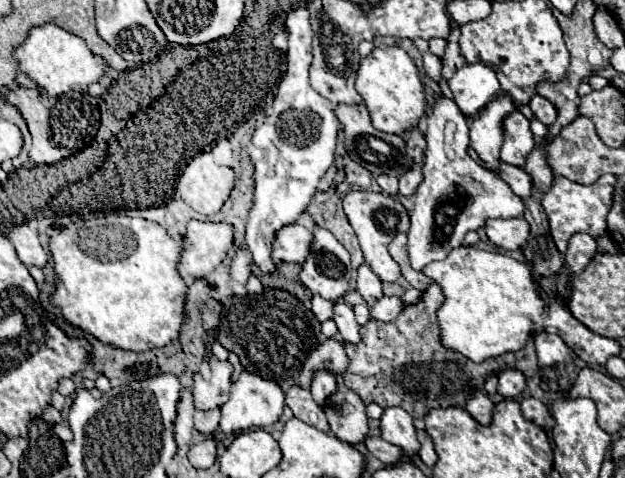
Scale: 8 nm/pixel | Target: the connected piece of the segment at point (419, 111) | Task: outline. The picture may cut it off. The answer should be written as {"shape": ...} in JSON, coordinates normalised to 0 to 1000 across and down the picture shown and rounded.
{"shape":[[[603,98],[597,103],[594,115],[581,119],[578,140],[571,149],[568,186],[590,228],[597,266],[613,278],[642,282],[651,270],[661,270],[683,228],[683,203],[670,149],[658,128],[658,119],[638,98],[619,98],[619,103]]]}

